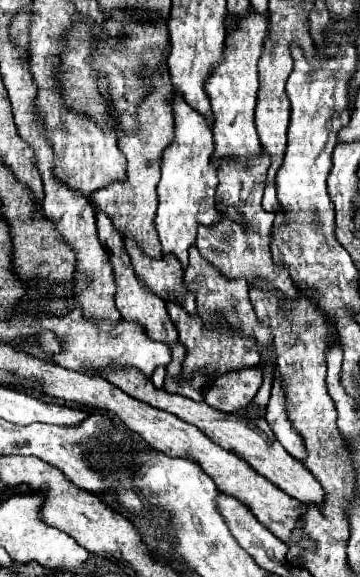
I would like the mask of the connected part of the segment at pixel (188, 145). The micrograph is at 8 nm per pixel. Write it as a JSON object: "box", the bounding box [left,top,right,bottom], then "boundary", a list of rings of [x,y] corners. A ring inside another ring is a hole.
{"box":[154,95,222,269],"boundary":[[[174,95],[172,109],[176,137],[162,155],[162,179],[158,183],[160,205],[154,225],[162,243],[162,255],[174,255],[182,269],[186,269],[188,249],[196,243],[198,227],[220,223],[222,213],[214,209],[218,177],[214,169],[210,169],[210,153],[214,151],[212,131],[206,129],[206,121],[202,121],[202,117],[198,117],[198,113],[194,113],[194,109],[182,101],[182,97]]]}

